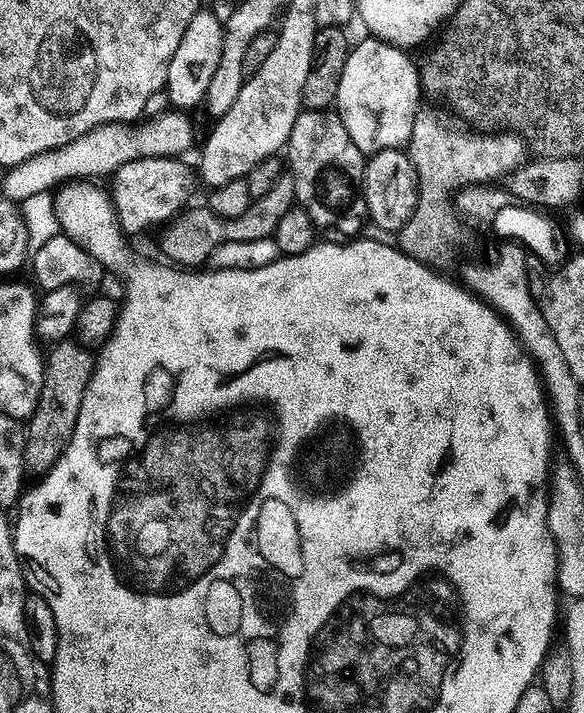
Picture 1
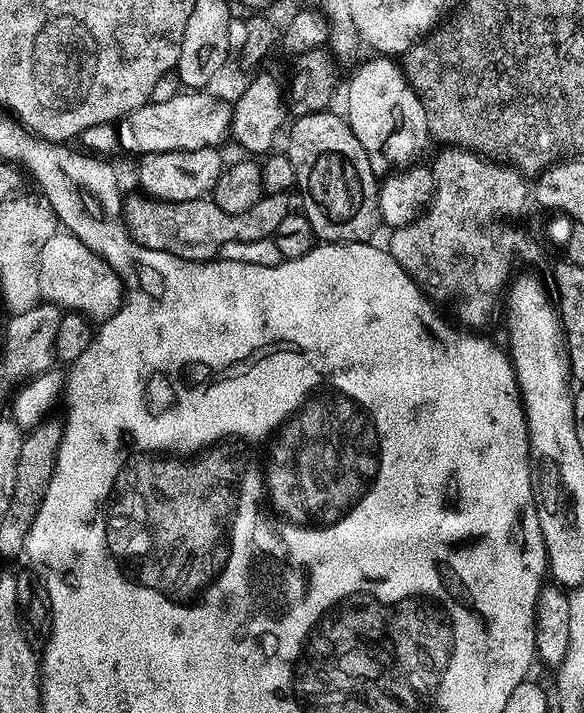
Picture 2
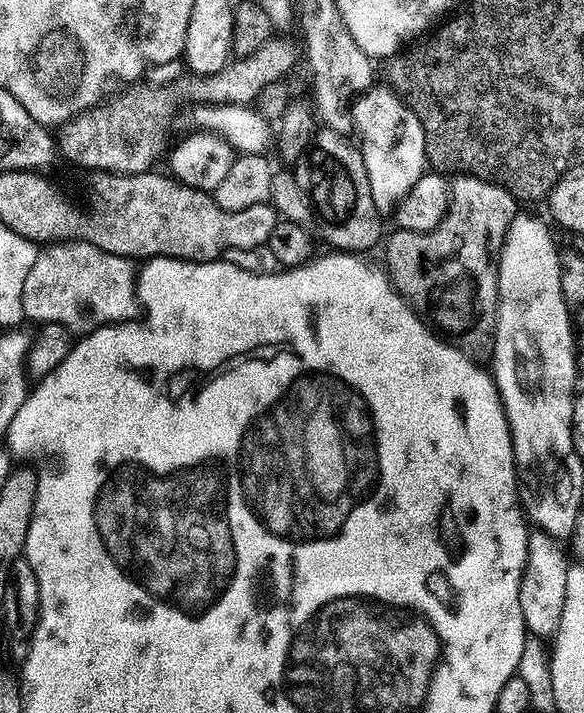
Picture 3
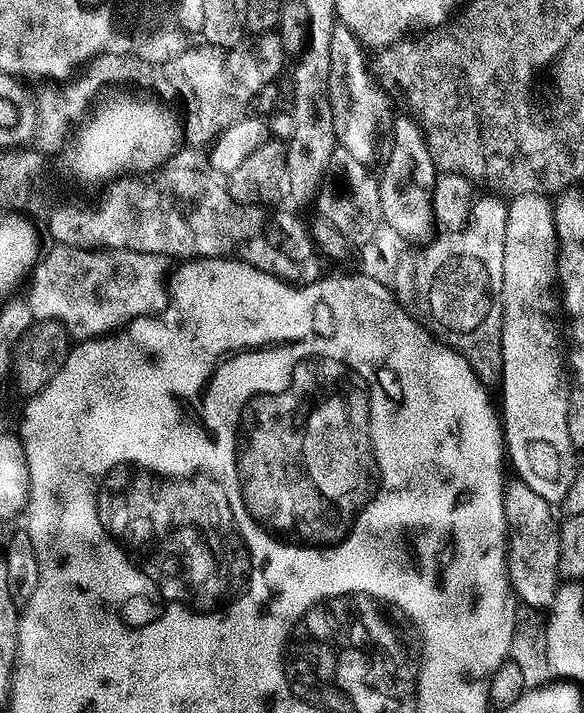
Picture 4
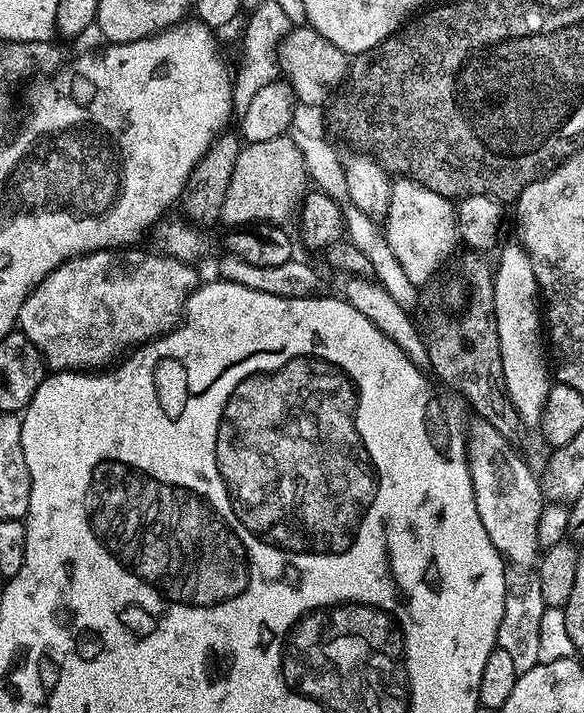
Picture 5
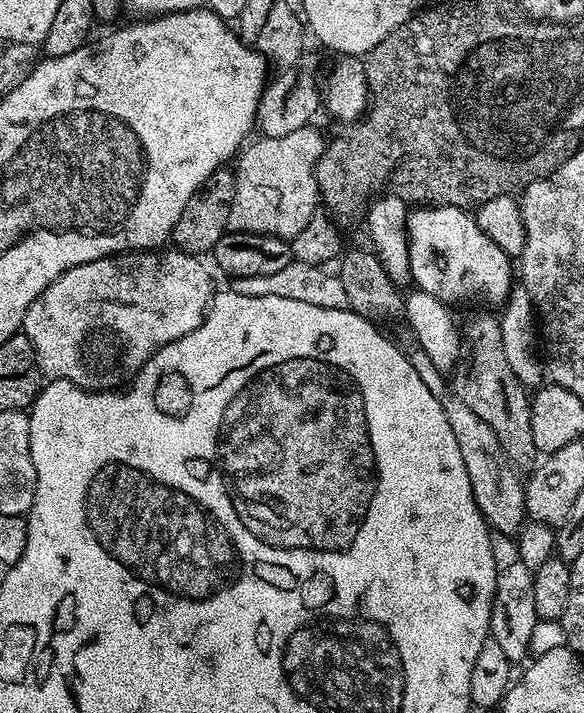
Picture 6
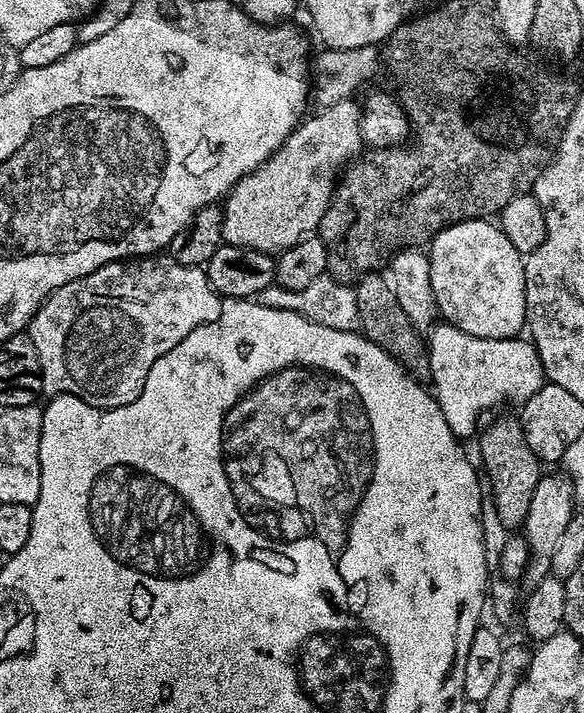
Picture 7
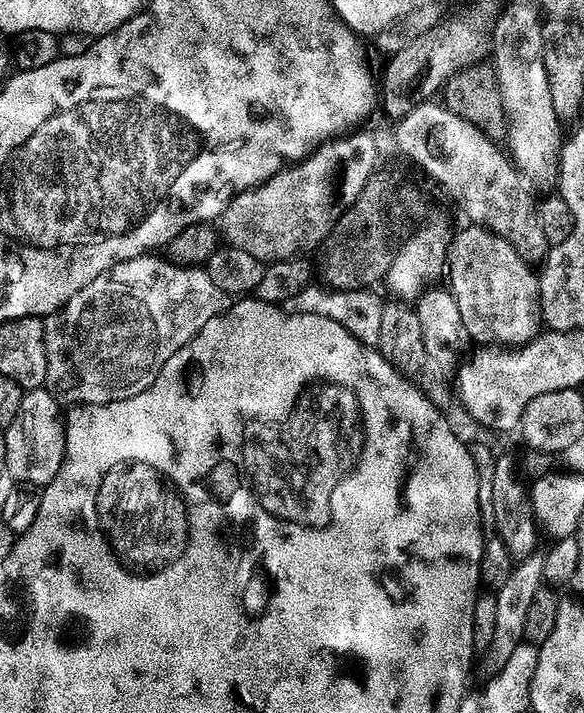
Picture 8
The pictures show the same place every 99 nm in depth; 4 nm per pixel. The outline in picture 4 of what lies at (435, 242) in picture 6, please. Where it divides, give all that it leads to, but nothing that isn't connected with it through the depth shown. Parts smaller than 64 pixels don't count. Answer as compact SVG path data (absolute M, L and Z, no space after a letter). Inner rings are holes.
M394 138L391 145L388 161L384 164L384 173L378 176L380 215L383 223L394 229L404 242L427 241L433 235L432 228L434 229L432 197L427 187L424 189L418 181L412 180L412 168L432 168L429 145L424 138Z

